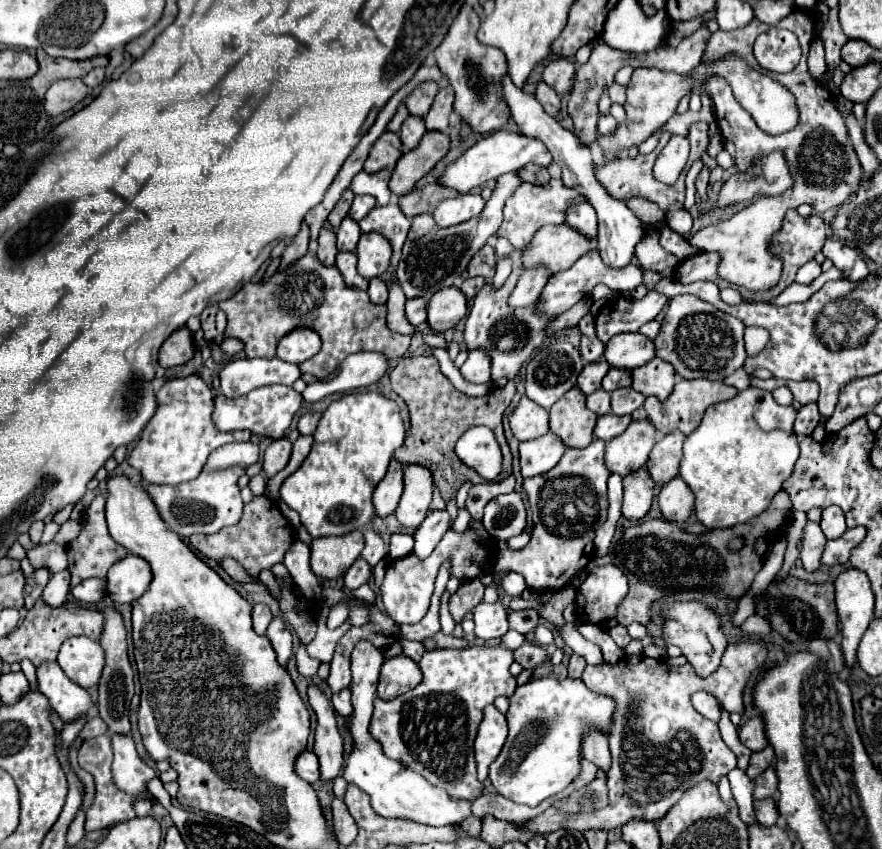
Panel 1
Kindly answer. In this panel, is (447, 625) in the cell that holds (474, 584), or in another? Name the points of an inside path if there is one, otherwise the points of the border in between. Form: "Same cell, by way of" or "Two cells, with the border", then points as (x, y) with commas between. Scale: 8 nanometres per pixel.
Two cells, with the border (451, 594), (449, 612), (450, 615), (452, 615), (452, 619), (454, 619), (455, 624)

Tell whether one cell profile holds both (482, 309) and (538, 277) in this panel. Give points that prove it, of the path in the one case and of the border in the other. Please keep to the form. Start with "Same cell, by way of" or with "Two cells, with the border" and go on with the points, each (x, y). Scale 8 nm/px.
Two cells, with the border (524, 269), (519, 276), (516, 287), (514, 287), (510, 297), (508, 297), (508, 305), (513, 308), (525, 308), (535, 304)

